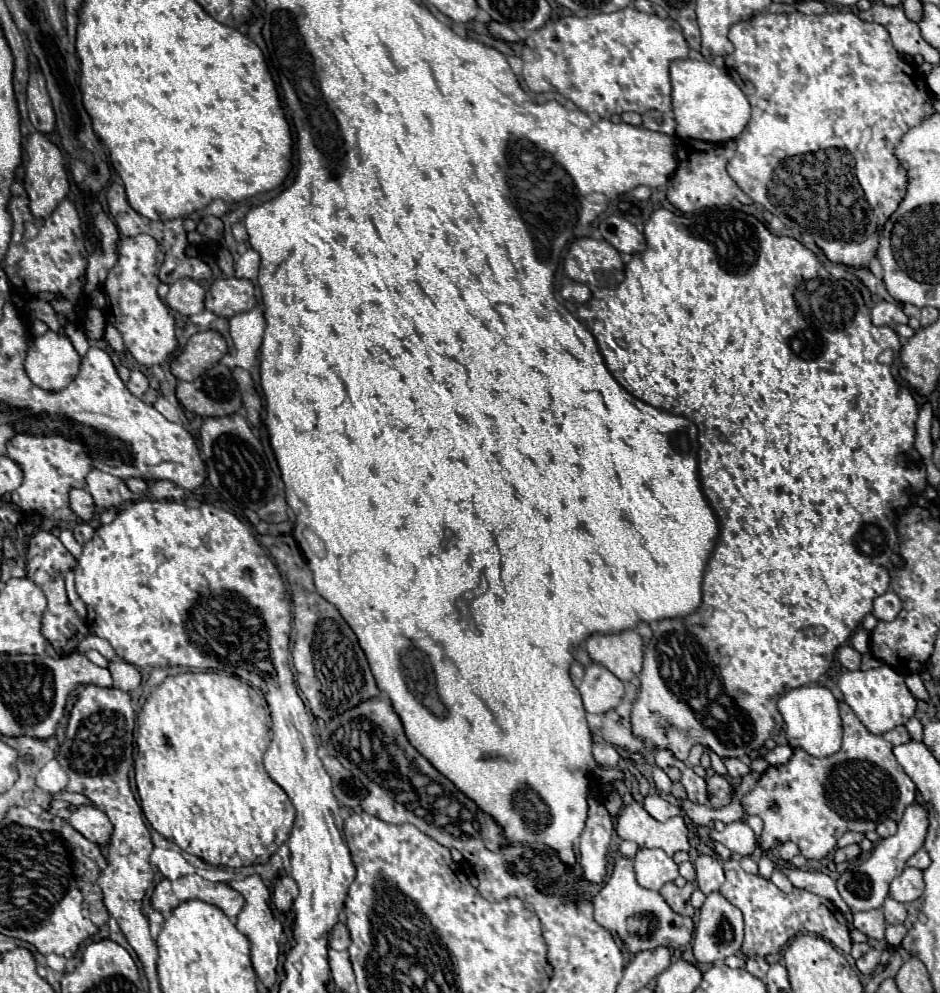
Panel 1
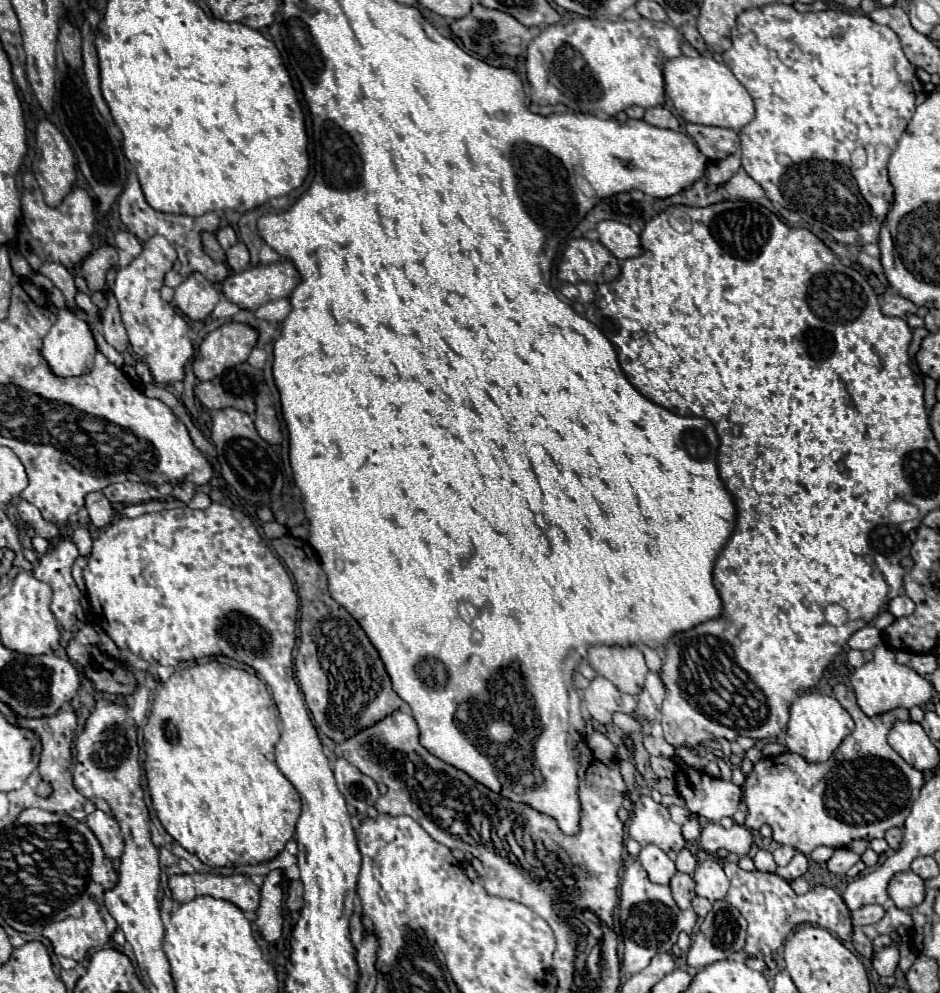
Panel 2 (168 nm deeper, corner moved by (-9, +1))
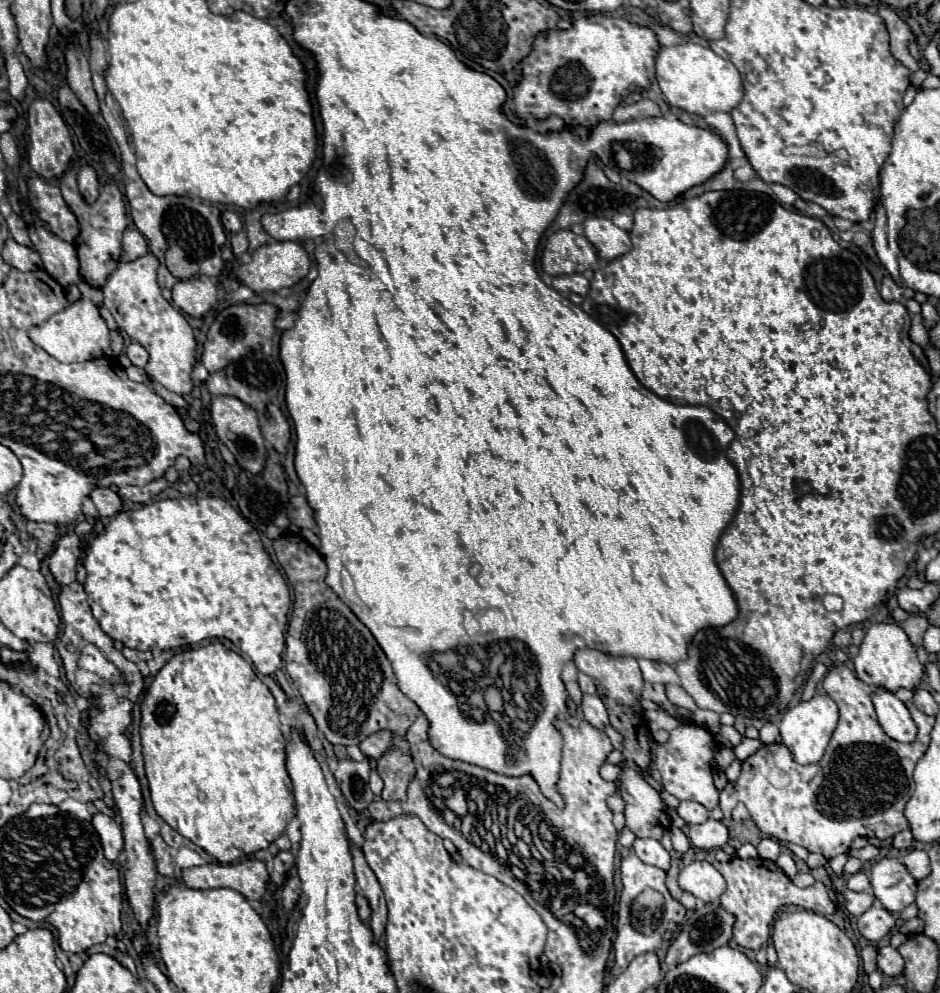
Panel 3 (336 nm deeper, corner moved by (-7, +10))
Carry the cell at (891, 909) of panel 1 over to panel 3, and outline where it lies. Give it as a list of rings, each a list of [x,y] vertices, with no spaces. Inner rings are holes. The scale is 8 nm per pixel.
[[[881,904],[871,906],[871,908],[857,920],[859,932],[861,932],[867,940],[871,940],[871,942],[877,942],[877,940],[885,938],[895,924],[897,924],[897,918],[895,918],[889,910],[885,910]]]

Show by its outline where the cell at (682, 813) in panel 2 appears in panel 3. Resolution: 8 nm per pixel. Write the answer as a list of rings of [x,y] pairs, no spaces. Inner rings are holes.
[[[681,802],[677,806],[677,814],[687,822],[687,824],[701,824],[709,818],[709,812],[697,804],[697,802]]]

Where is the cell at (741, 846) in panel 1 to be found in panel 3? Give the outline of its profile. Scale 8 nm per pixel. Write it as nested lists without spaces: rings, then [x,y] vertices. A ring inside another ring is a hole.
[[[709,818],[703,824],[689,826],[687,836],[693,846],[697,846],[701,850],[713,850],[713,848],[721,848],[729,842],[729,828],[723,822]]]

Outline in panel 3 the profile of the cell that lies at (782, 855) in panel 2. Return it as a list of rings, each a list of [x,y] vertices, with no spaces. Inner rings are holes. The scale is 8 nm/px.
[[[763,838],[763,840],[757,844],[757,848],[759,848],[759,856],[761,856],[761,858],[773,860],[773,862],[777,860],[777,856],[779,856],[779,852],[781,852],[779,842],[773,840],[773,838]]]

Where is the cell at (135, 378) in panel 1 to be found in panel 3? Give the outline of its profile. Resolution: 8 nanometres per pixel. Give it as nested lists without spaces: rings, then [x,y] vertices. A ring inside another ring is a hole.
[[[133,342],[133,344],[127,346],[127,356],[129,356],[129,360],[131,360],[135,366],[139,366],[139,368],[145,368],[145,364],[147,364],[147,360],[149,360],[147,350],[145,350],[141,344],[137,344],[137,342]]]

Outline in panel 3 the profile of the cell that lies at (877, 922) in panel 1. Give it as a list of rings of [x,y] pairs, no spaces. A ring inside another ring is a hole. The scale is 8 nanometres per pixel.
[[[845,892],[845,908],[851,916],[861,916],[875,902],[873,892]]]

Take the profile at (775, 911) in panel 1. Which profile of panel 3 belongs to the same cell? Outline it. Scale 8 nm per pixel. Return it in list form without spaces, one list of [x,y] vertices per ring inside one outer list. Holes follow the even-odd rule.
[[[731,858],[725,864],[715,862],[715,866],[727,880],[727,890],[721,896],[721,906],[737,916],[737,924],[733,926],[733,940],[743,948],[759,950],[767,942],[767,938],[771,934],[771,920],[777,916],[777,910],[781,906],[797,906],[797,908],[813,910],[823,916],[829,916],[837,910],[837,906],[831,900],[829,890],[825,888],[823,882],[815,882],[813,886],[807,886],[807,888],[797,888],[783,874],[783,870],[777,868],[775,862],[771,862],[771,860]]]

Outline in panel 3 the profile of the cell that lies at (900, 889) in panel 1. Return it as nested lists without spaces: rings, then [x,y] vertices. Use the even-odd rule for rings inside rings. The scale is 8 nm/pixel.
[[[883,858],[873,866],[871,884],[875,898],[893,914],[899,914],[905,906],[915,902],[917,880],[895,858]]]

